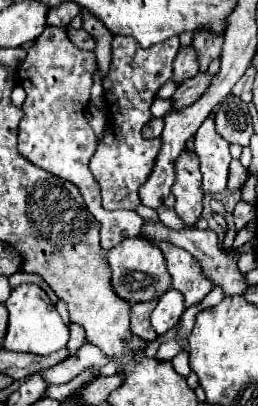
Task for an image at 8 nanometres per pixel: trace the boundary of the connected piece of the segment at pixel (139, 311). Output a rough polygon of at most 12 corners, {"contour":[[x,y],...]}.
{"contour":[[150,303],[130,307],[130,331],[142,341],[158,337],[150,325]]}

